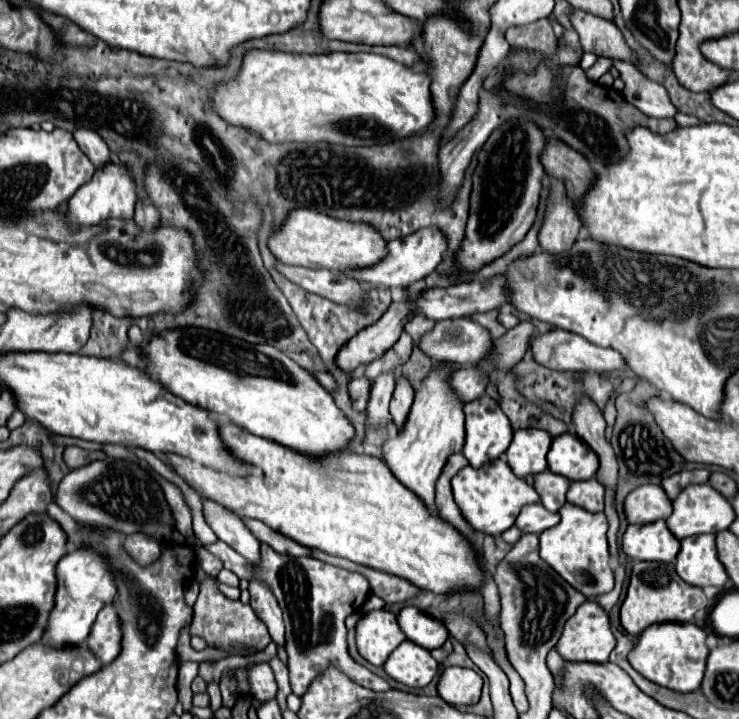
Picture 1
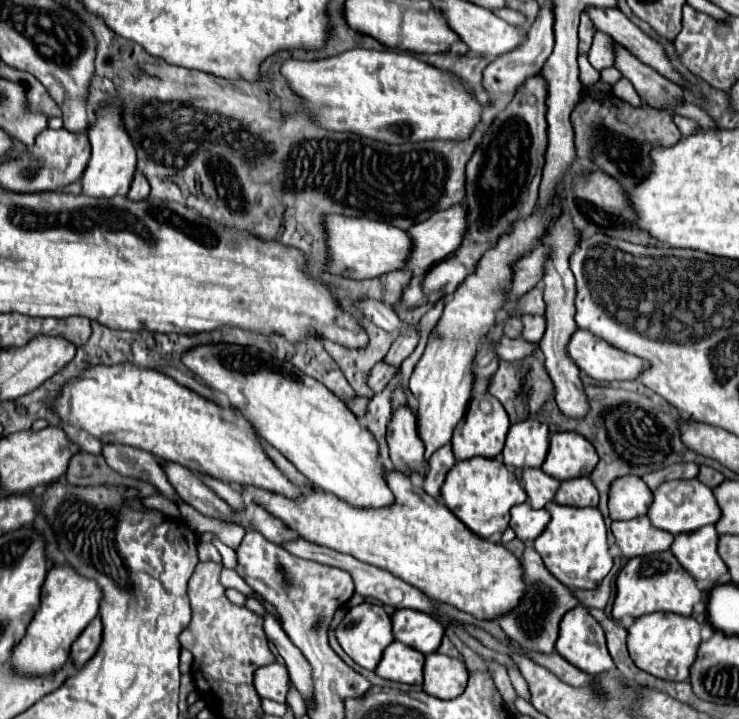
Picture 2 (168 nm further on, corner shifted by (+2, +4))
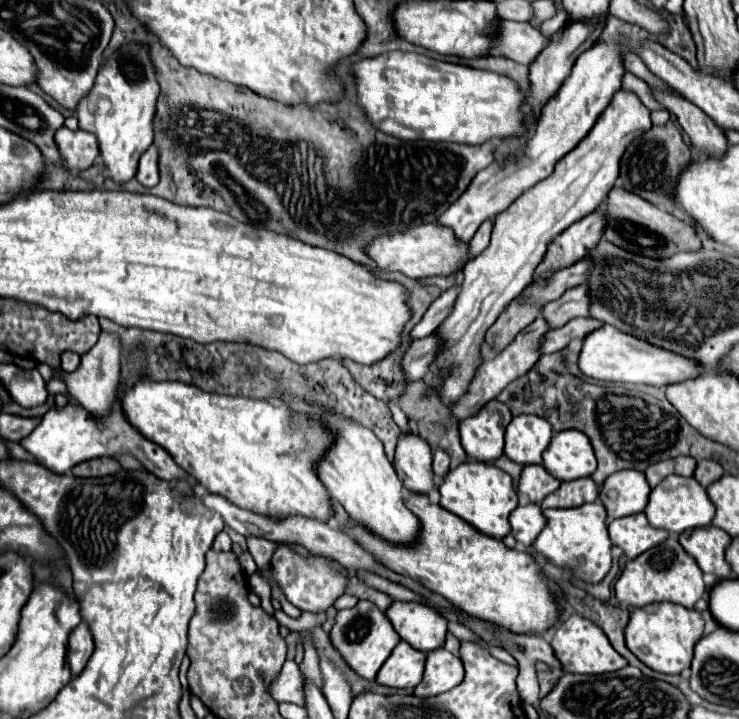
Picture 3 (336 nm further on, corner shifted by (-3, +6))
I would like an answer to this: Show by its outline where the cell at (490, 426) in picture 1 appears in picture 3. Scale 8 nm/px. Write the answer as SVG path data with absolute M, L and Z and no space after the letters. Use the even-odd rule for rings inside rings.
M487 402L481 412L463 420L459 424L459 434L463 428L463 448L469 458L479 462L493 462L503 454L503 434L511 422L509 408L499 402Z

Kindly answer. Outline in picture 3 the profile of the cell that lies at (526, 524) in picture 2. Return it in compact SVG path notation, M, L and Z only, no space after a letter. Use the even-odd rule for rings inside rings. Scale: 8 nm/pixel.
M527 504L527 506L519 506L511 512L511 534L515 536L517 542L521 542L525 548L529 548L535 538L539 536L539 532L545 526L545 516L541 512L541 508L537 504Z

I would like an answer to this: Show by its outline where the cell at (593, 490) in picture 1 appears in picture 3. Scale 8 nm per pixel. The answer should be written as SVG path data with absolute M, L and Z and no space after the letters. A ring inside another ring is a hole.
M579 478L571 482L561 482L561 488L557 488L553 494L545 496L541 502L541 508L573 508L581 506L585 502L595 502L599 490L591 478Z

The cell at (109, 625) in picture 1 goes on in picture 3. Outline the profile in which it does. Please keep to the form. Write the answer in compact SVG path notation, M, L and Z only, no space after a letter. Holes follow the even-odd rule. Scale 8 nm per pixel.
M81 622L69 636L69 654L67 654L67 664L71 670L71 676L75 678L77 674L81 674L81 670L85 668L87 660L93 654L93 636L87 628L85 622Z

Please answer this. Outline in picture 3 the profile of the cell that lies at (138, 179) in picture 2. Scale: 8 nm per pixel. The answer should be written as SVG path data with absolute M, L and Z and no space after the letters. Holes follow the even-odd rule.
M151 144L139 158L139 168L135 176L143 186L155 186L159 182L157 162L159 162L159 150L155 148L155 144Z

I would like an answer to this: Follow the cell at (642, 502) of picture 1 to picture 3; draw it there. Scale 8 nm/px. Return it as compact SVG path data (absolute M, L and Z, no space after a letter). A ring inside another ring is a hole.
M639 470L615 472L603 482L599 498L609 514L609 518L621 518L629 514L643 512L649 500L649 484L645 474Z

